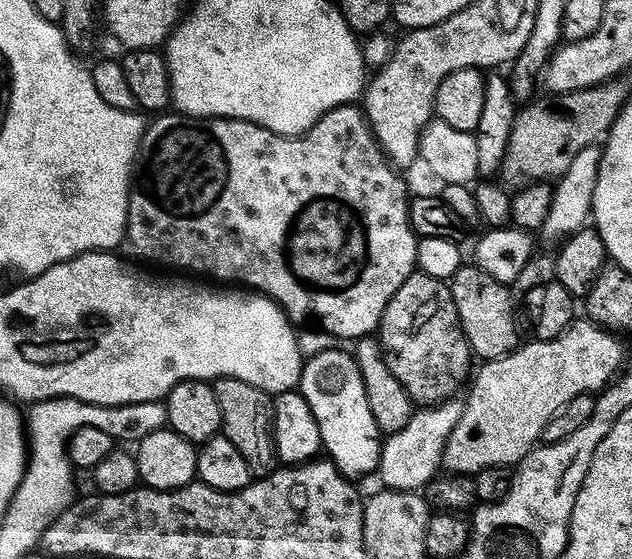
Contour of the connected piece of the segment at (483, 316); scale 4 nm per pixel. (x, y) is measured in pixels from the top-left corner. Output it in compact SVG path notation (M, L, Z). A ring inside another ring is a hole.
M463 265L448 280L458 320L471 352L479 360L499 359L519 346L518 323L514 320L516 303L510 299L510 287L493 279L476 265Z

